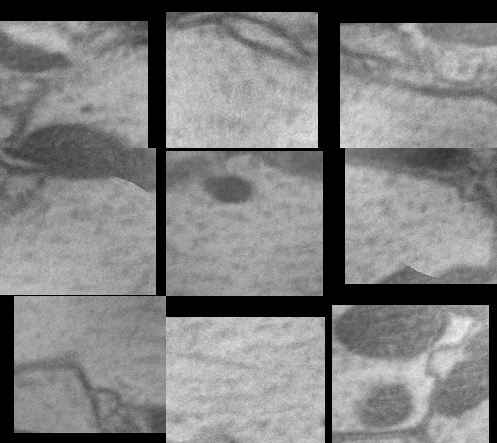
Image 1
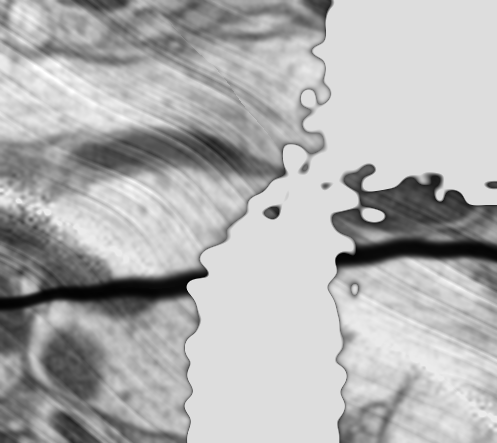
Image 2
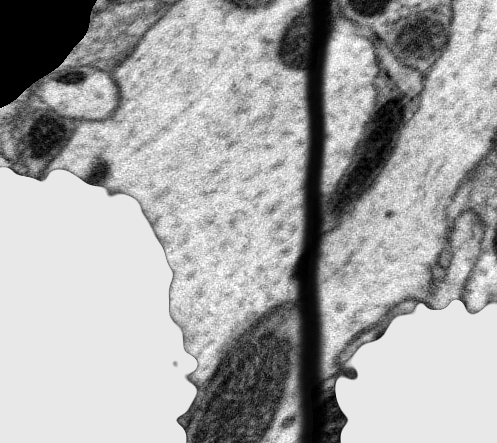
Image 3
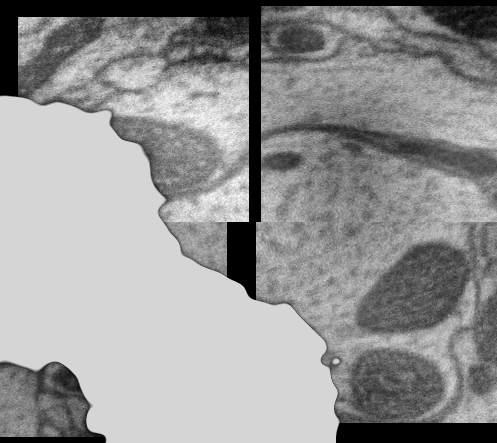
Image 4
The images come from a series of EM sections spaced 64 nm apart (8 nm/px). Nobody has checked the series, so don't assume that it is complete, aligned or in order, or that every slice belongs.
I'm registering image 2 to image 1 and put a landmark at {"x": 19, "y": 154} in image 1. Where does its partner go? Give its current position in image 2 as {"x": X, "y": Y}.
{"x": 450, "y": 218}

